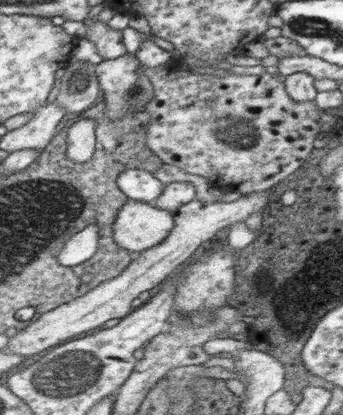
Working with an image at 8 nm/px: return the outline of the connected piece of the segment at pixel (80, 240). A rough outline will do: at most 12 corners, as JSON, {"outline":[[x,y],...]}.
{"outline":[[87,225],[65,243],[58,263],[77,266],[100,251],[100,226]]}

